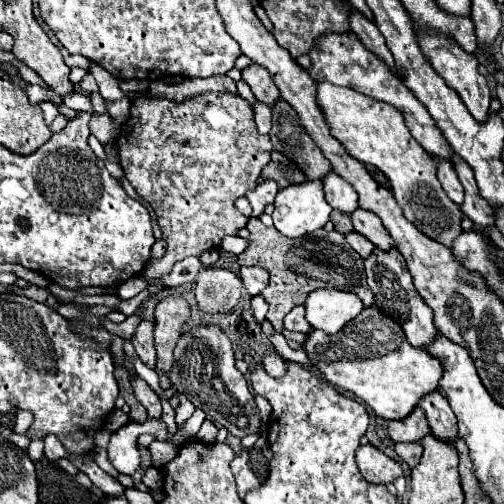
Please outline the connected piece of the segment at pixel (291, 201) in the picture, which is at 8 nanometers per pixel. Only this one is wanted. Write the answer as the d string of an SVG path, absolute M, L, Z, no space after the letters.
M322 180L282 188L276 194L274 206L274 228L288 238L300 238L324 228L332 212L322 194Z

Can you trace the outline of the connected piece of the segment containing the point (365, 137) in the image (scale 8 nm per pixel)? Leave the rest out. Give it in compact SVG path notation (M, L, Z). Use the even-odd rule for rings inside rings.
M330 82L316 84L316 104L324 114L330 134L344 146L344 150L358 162L372 164L384 172L384 176L390 180L394 200L402 208L406 220L444 246L452 244L452 240L460 236L460 222L464 214L442 190L436 176L434 158L412 138L400 110L396 110L392 104L334 86Z

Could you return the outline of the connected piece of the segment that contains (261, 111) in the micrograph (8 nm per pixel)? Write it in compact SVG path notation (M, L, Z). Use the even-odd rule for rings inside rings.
M255 104L253 110L255 123L258 126L258 134L268 134L270 128L272 128L270 108L264 108L264 104Z

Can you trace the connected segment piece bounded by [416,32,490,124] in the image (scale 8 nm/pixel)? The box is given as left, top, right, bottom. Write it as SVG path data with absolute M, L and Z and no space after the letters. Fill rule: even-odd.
M416 32L416 36L418 36L418 44L420 44L424 56L428 56L430 64L446 80L446 84L452 90L456 90L456 94L466 104L466 108L474 116L474 120L480 124L486 122L488 120L488 108L490 108L490 90L486 86L484 76L478 74L476 56L464 52L454 40L448 40L448 36L446 38L444 36L424 36L424 32Z

